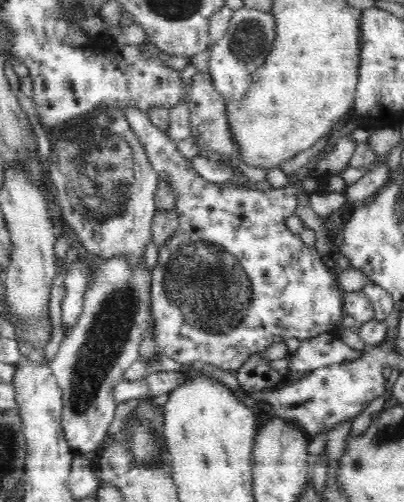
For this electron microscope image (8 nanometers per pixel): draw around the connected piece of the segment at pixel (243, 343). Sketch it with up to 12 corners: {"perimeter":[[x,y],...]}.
{"perimeter":[[120,108],[178,230],[151,271],[154,345],[237,372],[341,323],[286,227],[300,185],[202,178]]}

